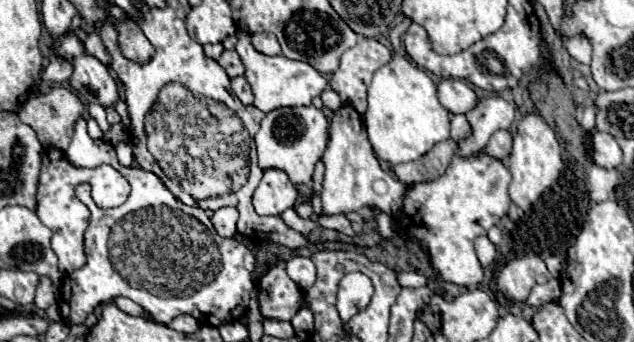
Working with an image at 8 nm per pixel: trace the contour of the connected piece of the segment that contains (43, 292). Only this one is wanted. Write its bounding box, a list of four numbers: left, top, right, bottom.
[34,276,56,310]

